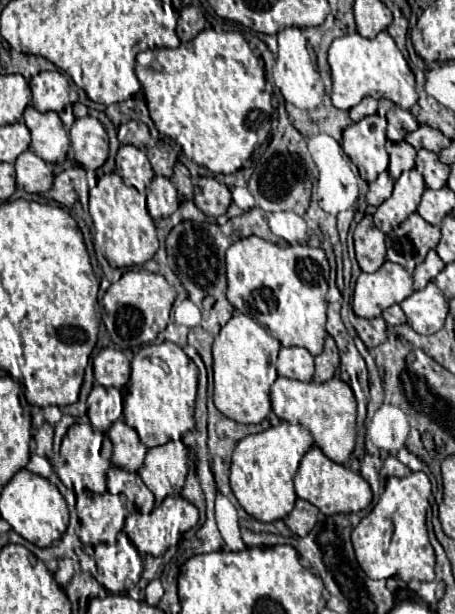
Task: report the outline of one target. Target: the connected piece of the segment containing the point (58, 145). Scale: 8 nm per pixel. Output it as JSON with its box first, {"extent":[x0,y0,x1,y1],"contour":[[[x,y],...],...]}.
{"extent":[23,106,69,164],"contour":[[[33,106],[25,108],[23,122],[31,130],[33,152],[51,164],[61,164],[69,152],[69,132],[57,114],[43,114]]]}

